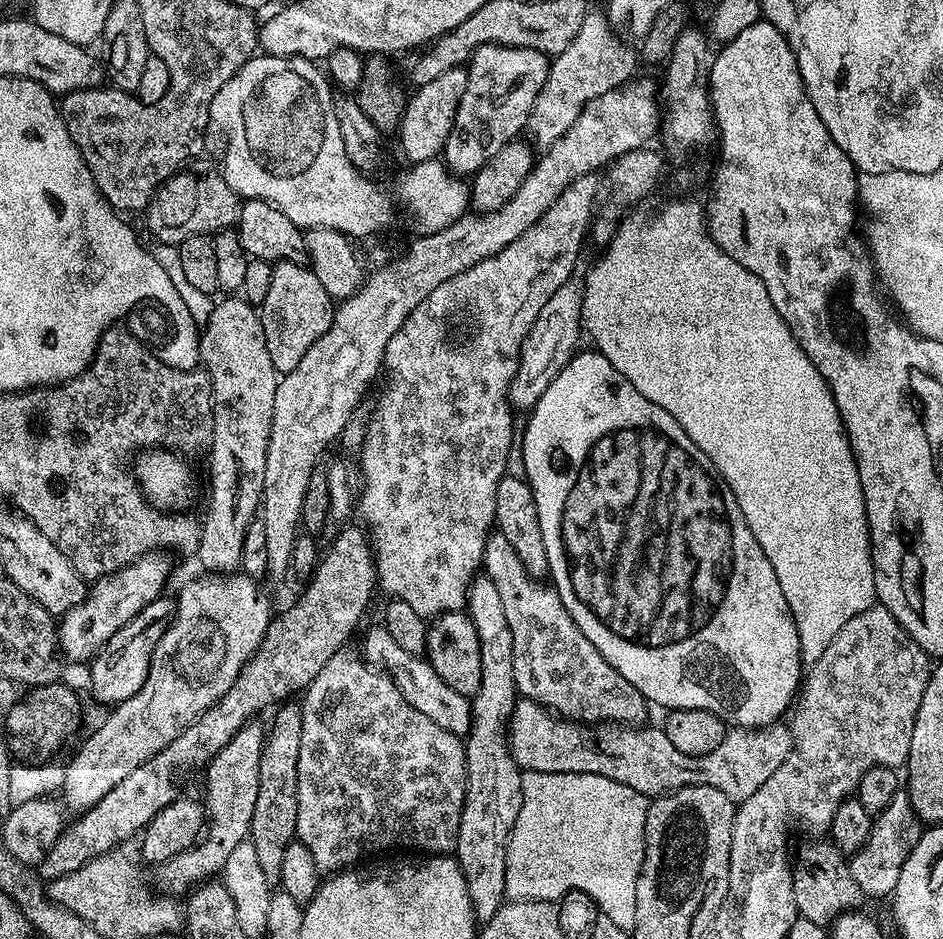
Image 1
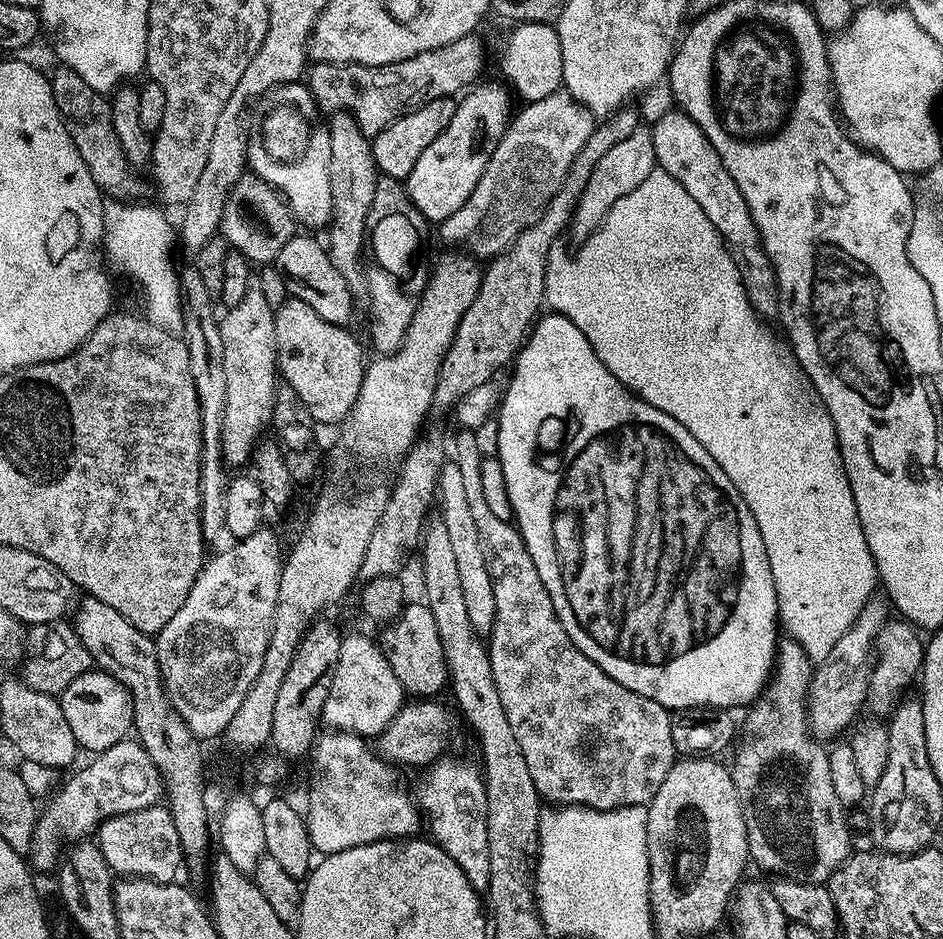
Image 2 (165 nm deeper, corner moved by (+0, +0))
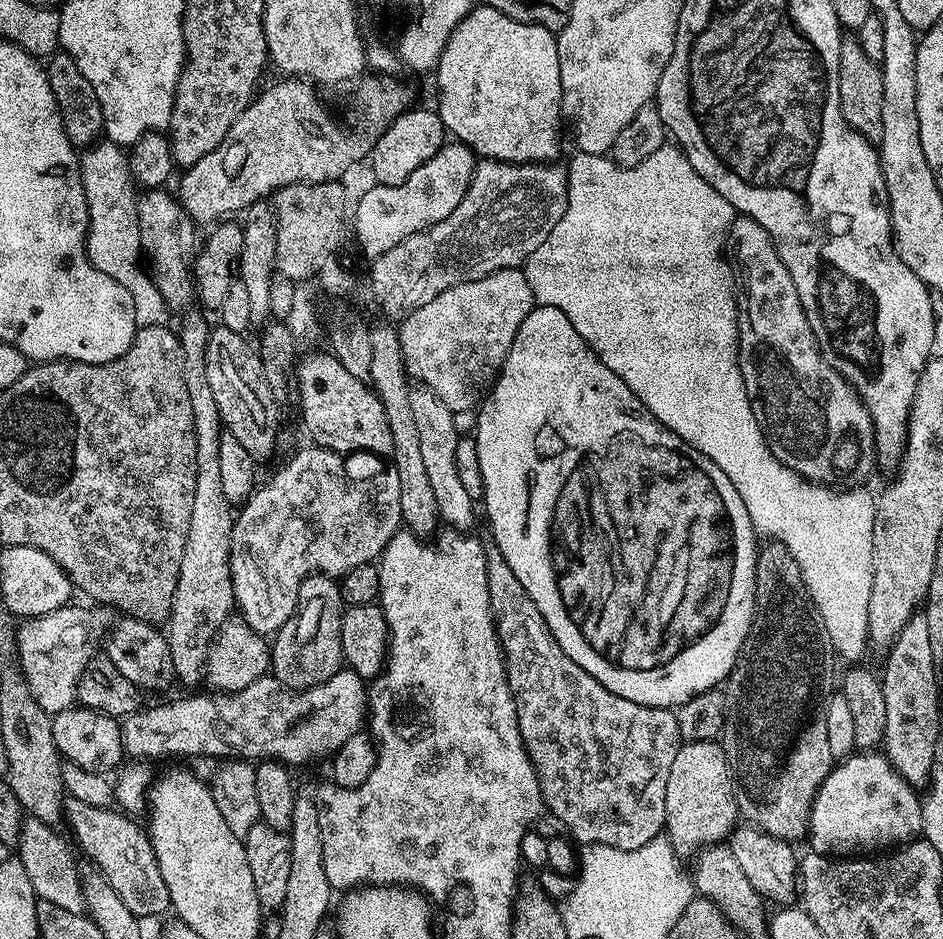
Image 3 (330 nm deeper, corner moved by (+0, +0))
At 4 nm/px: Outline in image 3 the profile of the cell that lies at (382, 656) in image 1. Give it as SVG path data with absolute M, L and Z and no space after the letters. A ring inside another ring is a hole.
M341 668L324 683L316 684L310 689L294 691L285 688L279 679L271 674L267 674L254 680L252 684L246 686L240 692L220 692L212 696L184 696L181 700L172 700L169 704L156 704L153 708L145 707L139 712L130 713L121 723L120 733L124 743L124 751L132 758L148 758L146 756L220 756L219 758L245 758L248 760L275 759L288 766L292 764L304 764L312 758L318 756L327 757L335 752L338 747L346 742L347 738L352 738L354 734L360 732L367 721L367 685L355 671L349 668Z

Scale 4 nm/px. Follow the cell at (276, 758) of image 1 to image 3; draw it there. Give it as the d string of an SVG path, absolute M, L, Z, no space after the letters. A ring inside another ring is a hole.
M315 574L301 582L296 610L274 633L270 644L271 675L279 679L285 688L310 689L326 682L342 668L342 618L345 607L341 585L333 577Z

